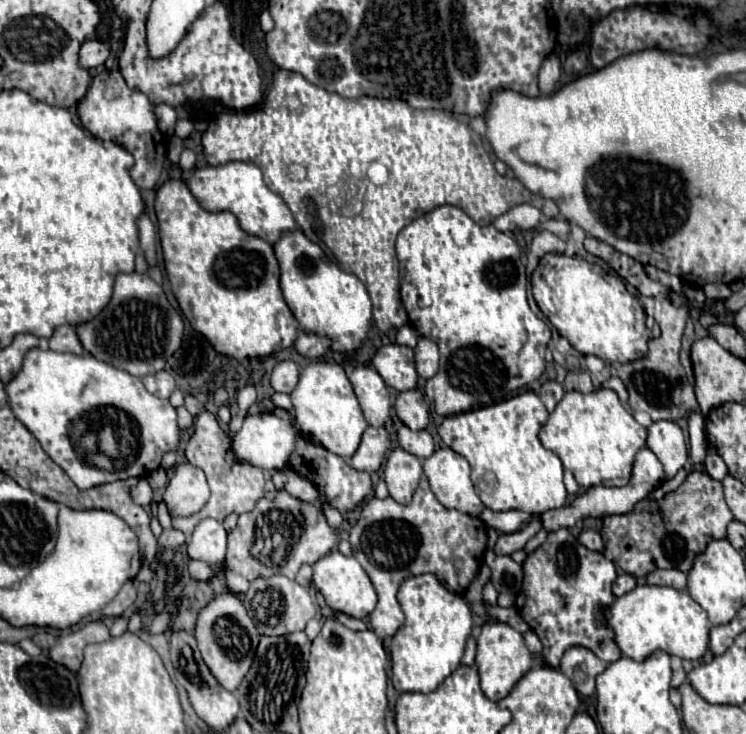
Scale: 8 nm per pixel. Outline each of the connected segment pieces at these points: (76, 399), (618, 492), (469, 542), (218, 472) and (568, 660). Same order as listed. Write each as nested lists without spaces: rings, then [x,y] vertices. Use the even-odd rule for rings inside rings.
[[[31,348],[25,354],[19,378],[13,378],[7,386],[7,400],[17,418],[29,428],[29,432],[41,442],[43,450],[57,462],[79,490],[101,486],[115,480],[149,476],[159,468],[165,452],[177,450],[179,428],[177,412],[169,400],[159,400],[149,394],[137,376],[117,370],[107,362],[93,356],[77,356],[55,352],[49,348]]]
[[[641,448],[639,454],[635,456],[635,464],[633,464],[633,476],[629,480],[627,486],[623,488],[609,488],[609,486],[593,486],[589,488],[585,494],[577,496],[571,504],[563,506],[563,508],[555,508],[555,510],[547,510],[539,514],[539,522],[543,524],[543,528],[547,532],[555,532],[559,528],[571,528],[579,518],[597,518],[597,516],[607,516],[607,514],[629,514],[631,510],[635,510],[635,506],[657,486],[661,486],[665,480],[663,474],[663,464],[659,462],[659,458],[649,450],[649,448]]]
[[[427,478],[411,500],[411,504],[397,504],[393,498],[369,498],[359,522],[351,530],[353,556],[369,574],[379,602],[369,614],[371,628],[379,638],[393,636],[405,622],[405,614],[397,600],[397,590],[403,580],[431,572],[455,594],[465,594],[469,582],[477,574],[483,552],[487,546],[487,526],[481,518],[463,514],[459,510],[447,510],[429,490]]]
[[[201,412],[195,420],[195,434],[191,436],[187,448],[185,448],[185,454],[187,454],[187,460],[193,464],[193,466],[199,466],[205,476],[207,476],[207,482],[211,486],[211,498],[209,502],[197,512],[189,517],[172,517],[172,525],[179,530],[183,530],[185,534],[191,534],[193,528],[197,526],[199,520],[203,518],[215,518],[215,520],[225,520],[225,516],[229,516],[231,512],[237,512],[237,514],[243,514],[243,512],[249,512],[253,510],[255,502],[261,498],[261,496],[267,496],[263,492],[263,486],[265,486],[265,478],[263,478],[263,470],[239,460],[233,450],[231,450],[231,440],[229,436],[219,428],[217,424],[217,418],[211,414],[211,412]]]
[[[573,646],[569,648],[563,658],[559,670],[571,678],[571,684],[581,696],[593,696],[595,694],[595,678],[607,668],[603,660],[599,660],[593,652]]]

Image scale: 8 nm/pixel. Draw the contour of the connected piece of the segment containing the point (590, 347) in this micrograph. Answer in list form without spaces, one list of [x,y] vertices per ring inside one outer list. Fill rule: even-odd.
[[[549,253],[540,260],[531,276],[534,299],[541,312],[551,320],[551,324],[559,330],[569,344],[581,354],[595,354],[607,362],[633,362],[643,358],[648,351],[651,332],[645,324],[645,312],[637,304],[637,300],[627,292],[624,281],[608,274],[597,264],[587,262],[583,257],[566,256],[565,254]]]

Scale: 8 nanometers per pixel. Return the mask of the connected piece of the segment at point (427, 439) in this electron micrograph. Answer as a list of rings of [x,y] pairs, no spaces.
[[[401,426],[397,432],[397,440],[403,450],[407,450],[409,454],[415,454],[417,458],[429,458],[435,450],[435,442],[429,430],[413,432],[407,426]]]

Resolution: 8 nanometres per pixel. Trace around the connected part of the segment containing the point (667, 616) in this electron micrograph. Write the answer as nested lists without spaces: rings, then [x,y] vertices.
[[[637,586],[631,594],[615,598],[613,606],[607,612],[607,624],[615,630],[615,642],[621,652],[637,662],[649,658],[655,650],[663,650],[671,656],[679,656],[683,660],[701,660],[709,650],[709,618],[707,612],[689,596],[687,590],[675,590],[667,586]]]

